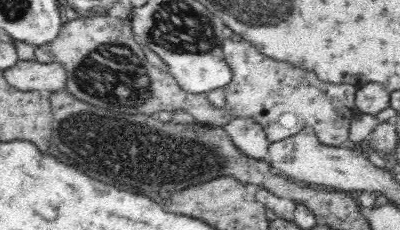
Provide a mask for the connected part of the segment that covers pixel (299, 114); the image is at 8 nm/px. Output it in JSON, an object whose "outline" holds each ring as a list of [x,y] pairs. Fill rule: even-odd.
{"outline":[[[238,34],[223,39],[223,51],[233,74],[230,83],[223,87],[225,108],[232,118],[254,118],[270,142],[286,139],[304,127],[313,127],[318,140],[327,146],[339,146],[349,139],[350,125],[358,113],[355,106],[358,87],[323,82],[311,71],[264,55]]]}

